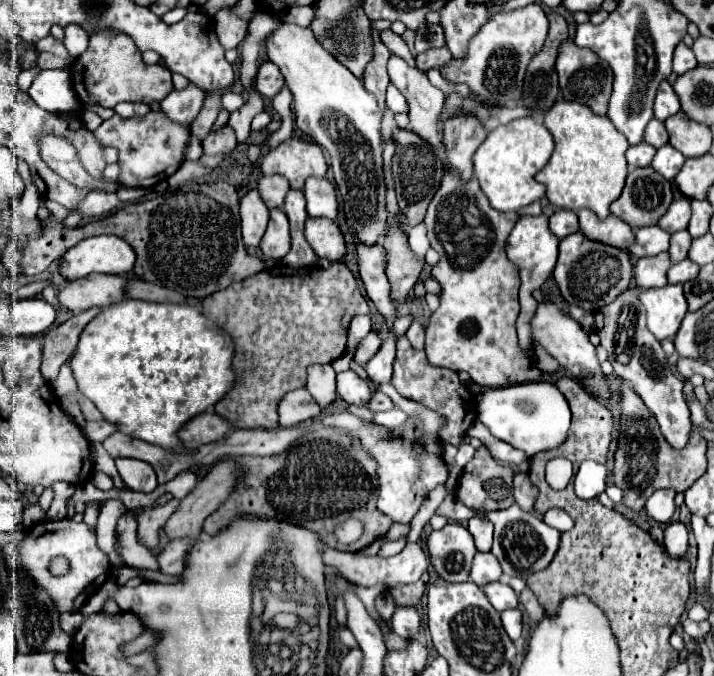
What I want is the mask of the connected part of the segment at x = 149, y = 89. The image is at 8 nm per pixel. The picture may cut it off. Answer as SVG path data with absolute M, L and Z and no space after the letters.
M92 31L88 49L74 59L72 63L72 85L82 105L102 105L102 107L116 107L122 101L138 101L150 105L152 101L162 101L174 87L172 87L172 73L164 65L146 65L142 61L140 49L128 39L128 35L120 31Z

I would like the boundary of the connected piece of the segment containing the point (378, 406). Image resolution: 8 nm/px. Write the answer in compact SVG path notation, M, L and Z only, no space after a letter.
M376 393L376 395L372 395L372 399L368 401L368 409L370 411L388 411L388 409L392 409L394 407L394 403L392 403L392 399L388 397L388 395L384 395L384 393Z

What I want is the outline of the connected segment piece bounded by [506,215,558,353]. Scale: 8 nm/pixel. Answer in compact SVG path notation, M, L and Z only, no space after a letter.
M540 215L540 217L520 217L518 223L514 225L508 241L506 241L506 255L512 263L516 263L518 271L520 271L520 317L518 317L518 339L520 339L520 347L526 353L532 353L532 343L530 343L530 315L536 309L536 301L532 297L532 291L542 287L542 283L548 279L548 275L552 273L554 265L558 259L558 237L552 235L552 231L548 231L548 217Z

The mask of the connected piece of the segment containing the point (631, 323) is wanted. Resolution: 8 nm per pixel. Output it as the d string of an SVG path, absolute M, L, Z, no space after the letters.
M630 287L622 295L618 295L610 305L600 307L596 311L596 333L600 337L600 345L606 347L614 373L622 379L630 381L634 391L642 397L646 407L656 415L656 421L666 437L666 441L674 449L682 449L688 443L690 435L690 411L684 399L684 379L678 379L666 359L666 353L660 341L646 327L646 311L640 303L640 287Z

